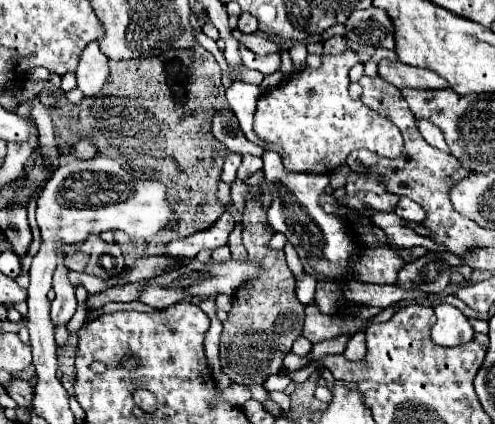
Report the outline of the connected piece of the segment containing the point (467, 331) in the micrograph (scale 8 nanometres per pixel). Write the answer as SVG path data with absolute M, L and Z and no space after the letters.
M440 304L434 308L436 312L436 324L432 326L432 342L438 346L460 346L472 340L474 330L468 324L466 316L450 306L450 304Z

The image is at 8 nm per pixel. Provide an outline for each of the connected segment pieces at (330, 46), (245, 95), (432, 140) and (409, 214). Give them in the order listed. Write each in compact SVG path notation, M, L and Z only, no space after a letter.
M332 36L324 42L324 52L326 54L338 54L338 52L344 52L346 48L348 48L348 44L342 36Z
M234 82L230 88L226 88L226 100L232 108L232 112L236 114L242 132L246 134L246 138L258 146L264 146L264 142L254 136L252 130L252 118L256 112L256 102L260 98L260 86L253 84L244 84L244 82Z
M418 120L418 128L422 132L422 136L426 138L426 142L442 152L448 152L448 146L444 142L444 136L442 136L442 130L434 128L434 124L430 124L430 120Z
M400 196L400 200L398 200L398 208L394 208L394 212L396 212L400 218L404 218L404 220L412 220L412 222L420 222L420 220L424 218L422 208L420 208L414 200L404 198L404 196Z

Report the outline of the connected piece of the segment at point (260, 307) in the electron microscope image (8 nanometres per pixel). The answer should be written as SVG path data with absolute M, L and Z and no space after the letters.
M256 172L252 178L246 180L246 184L260 188L260 196L244 206L242 242L248 258L260 262L262 274L254 282L238 288L238 292L234 292L232 296L232 310L228 314L228 320L224 322L224 332L220 336L220 362L222 370L230 376L232 382L254 386L264 384L270 374L278 372L278 364L272 360L270 354L280 352L280 356L284 356L282 350L290 352L292 342L302 334L304 306L296 298L296 280L286 266L284 250L272 250L268 244L274 236L274 230L264 222L266 212L262 208L262 172Z

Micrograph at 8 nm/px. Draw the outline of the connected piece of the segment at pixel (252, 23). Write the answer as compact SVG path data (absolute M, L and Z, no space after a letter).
M246 12L240 14L238 30L240 30L242 34L252 34L252 32L256 32L256 30L258 30L258 22L256 22L256 18L250 16L250 14L246 14Z

